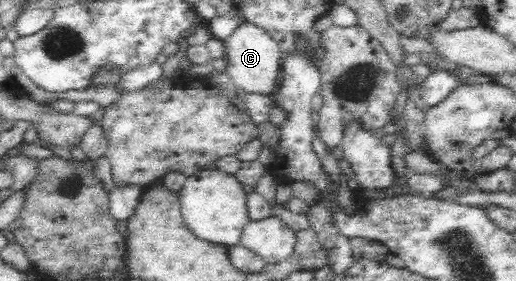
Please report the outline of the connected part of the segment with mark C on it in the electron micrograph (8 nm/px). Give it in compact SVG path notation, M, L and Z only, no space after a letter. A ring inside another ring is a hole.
M243 21L236 26L229 36L225 37L225 60L227 67L223 70L237 88L248 92L259 92L271 95L278 83L279 70L283 53L279 43L263 27L255 22Z

